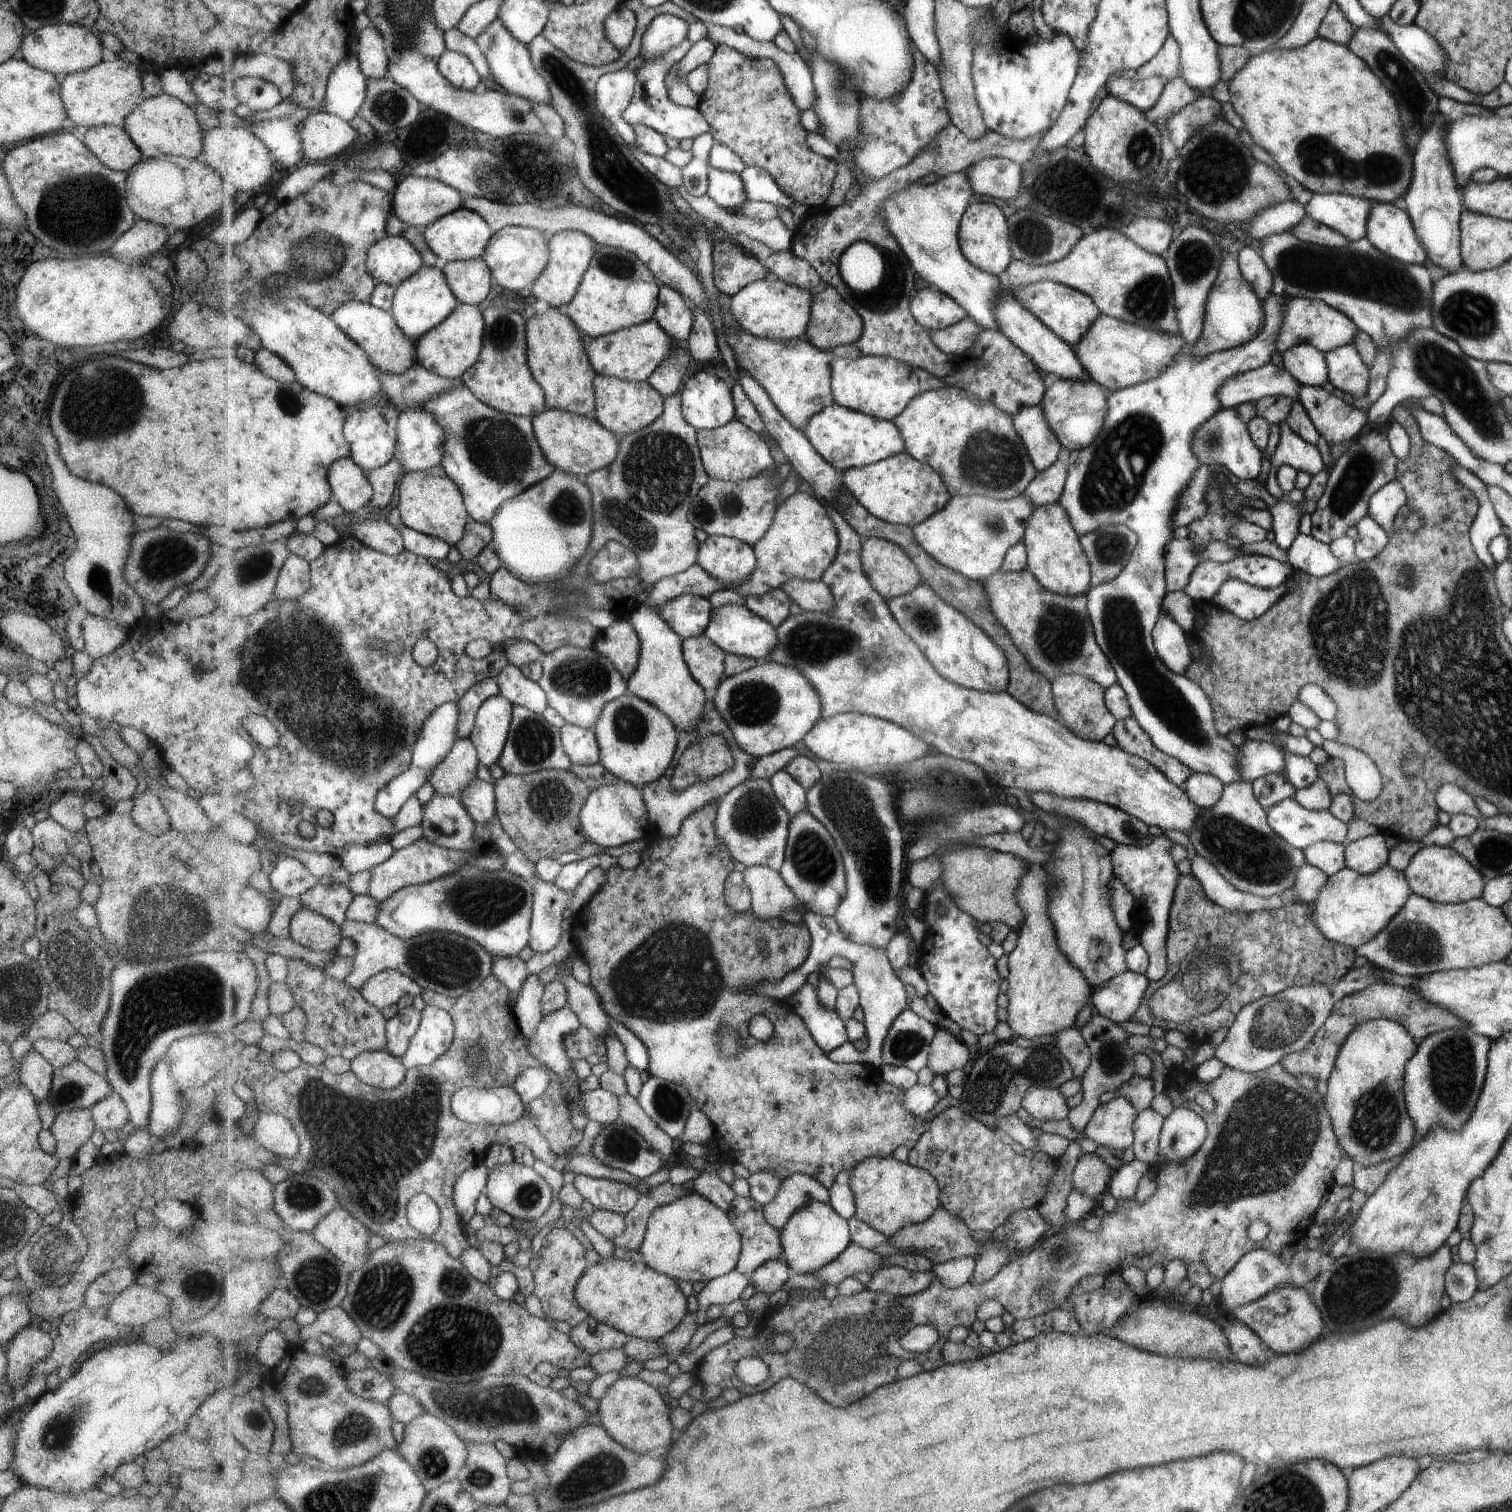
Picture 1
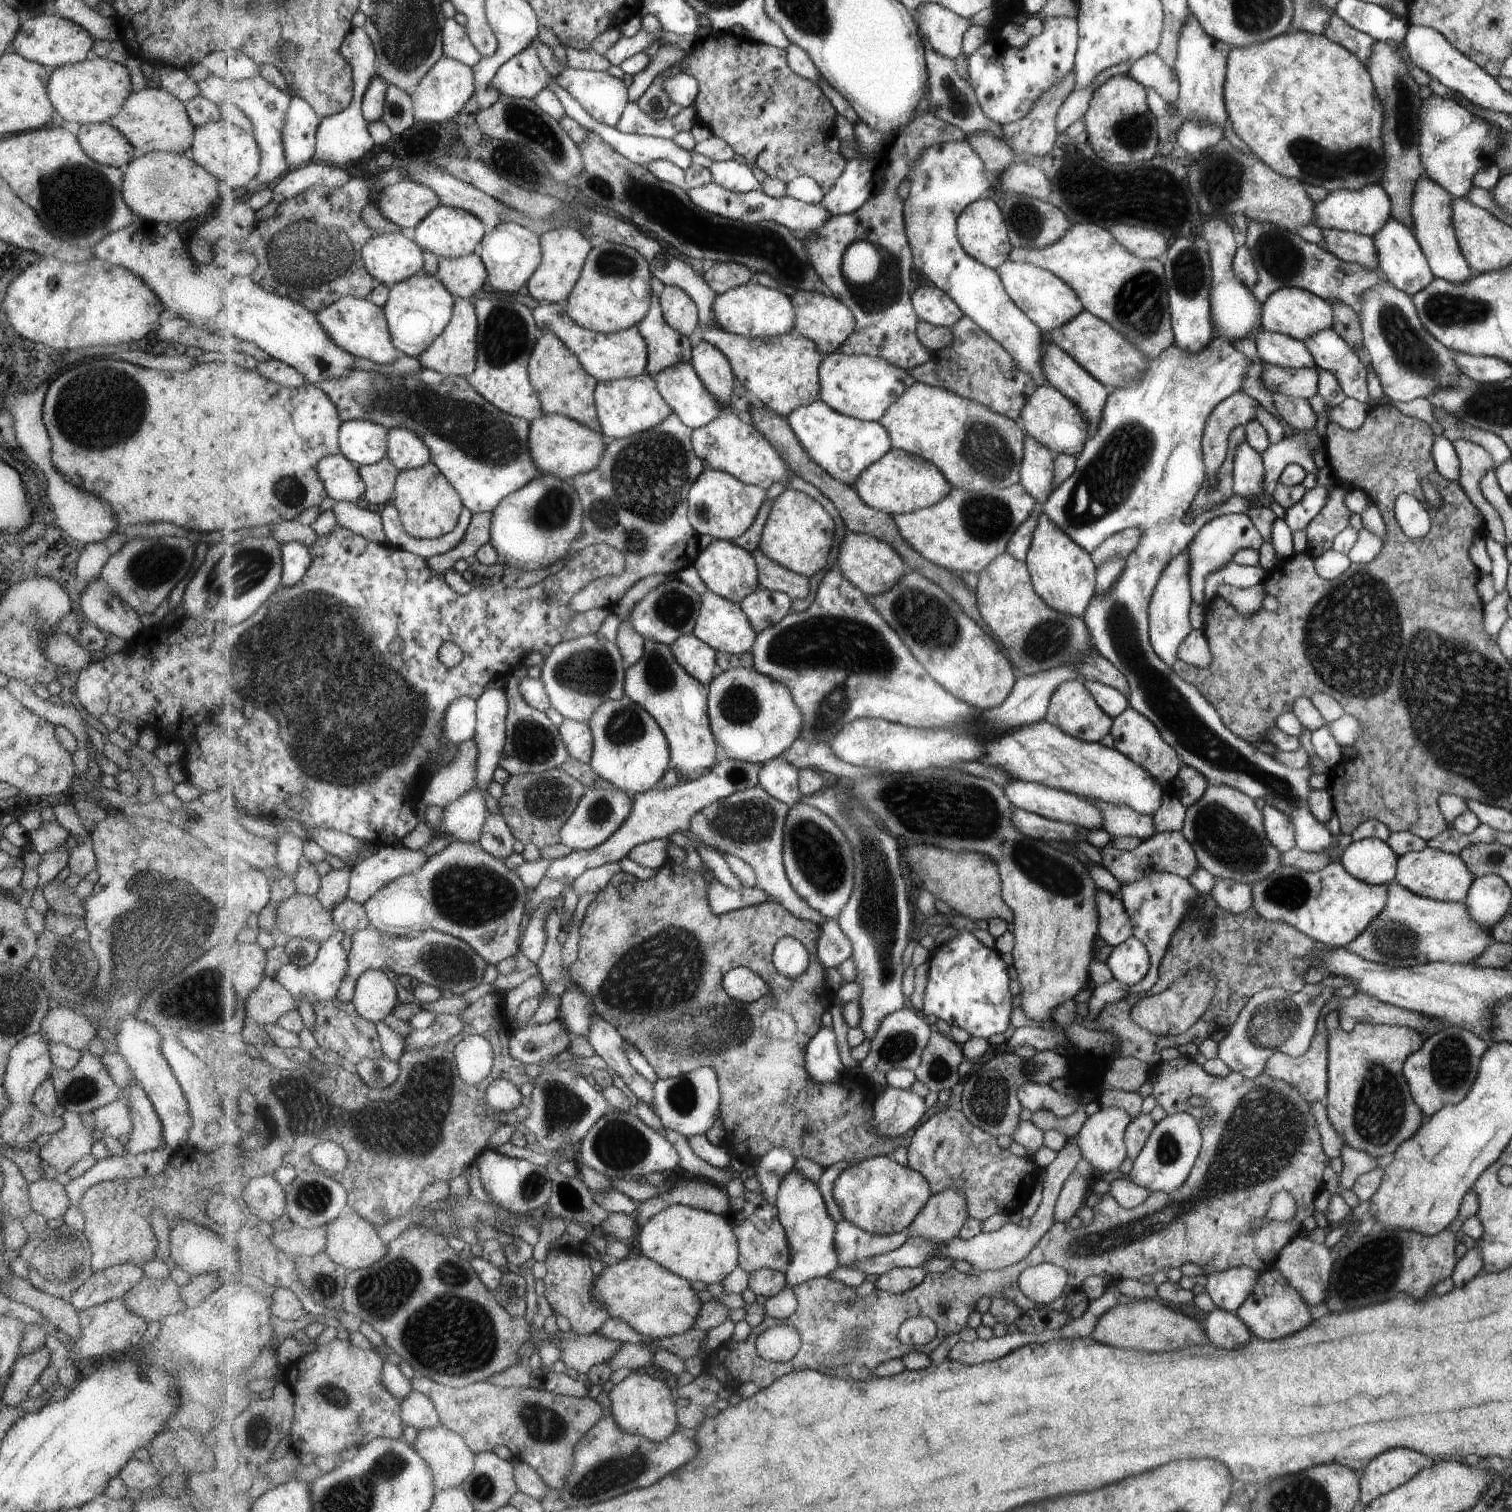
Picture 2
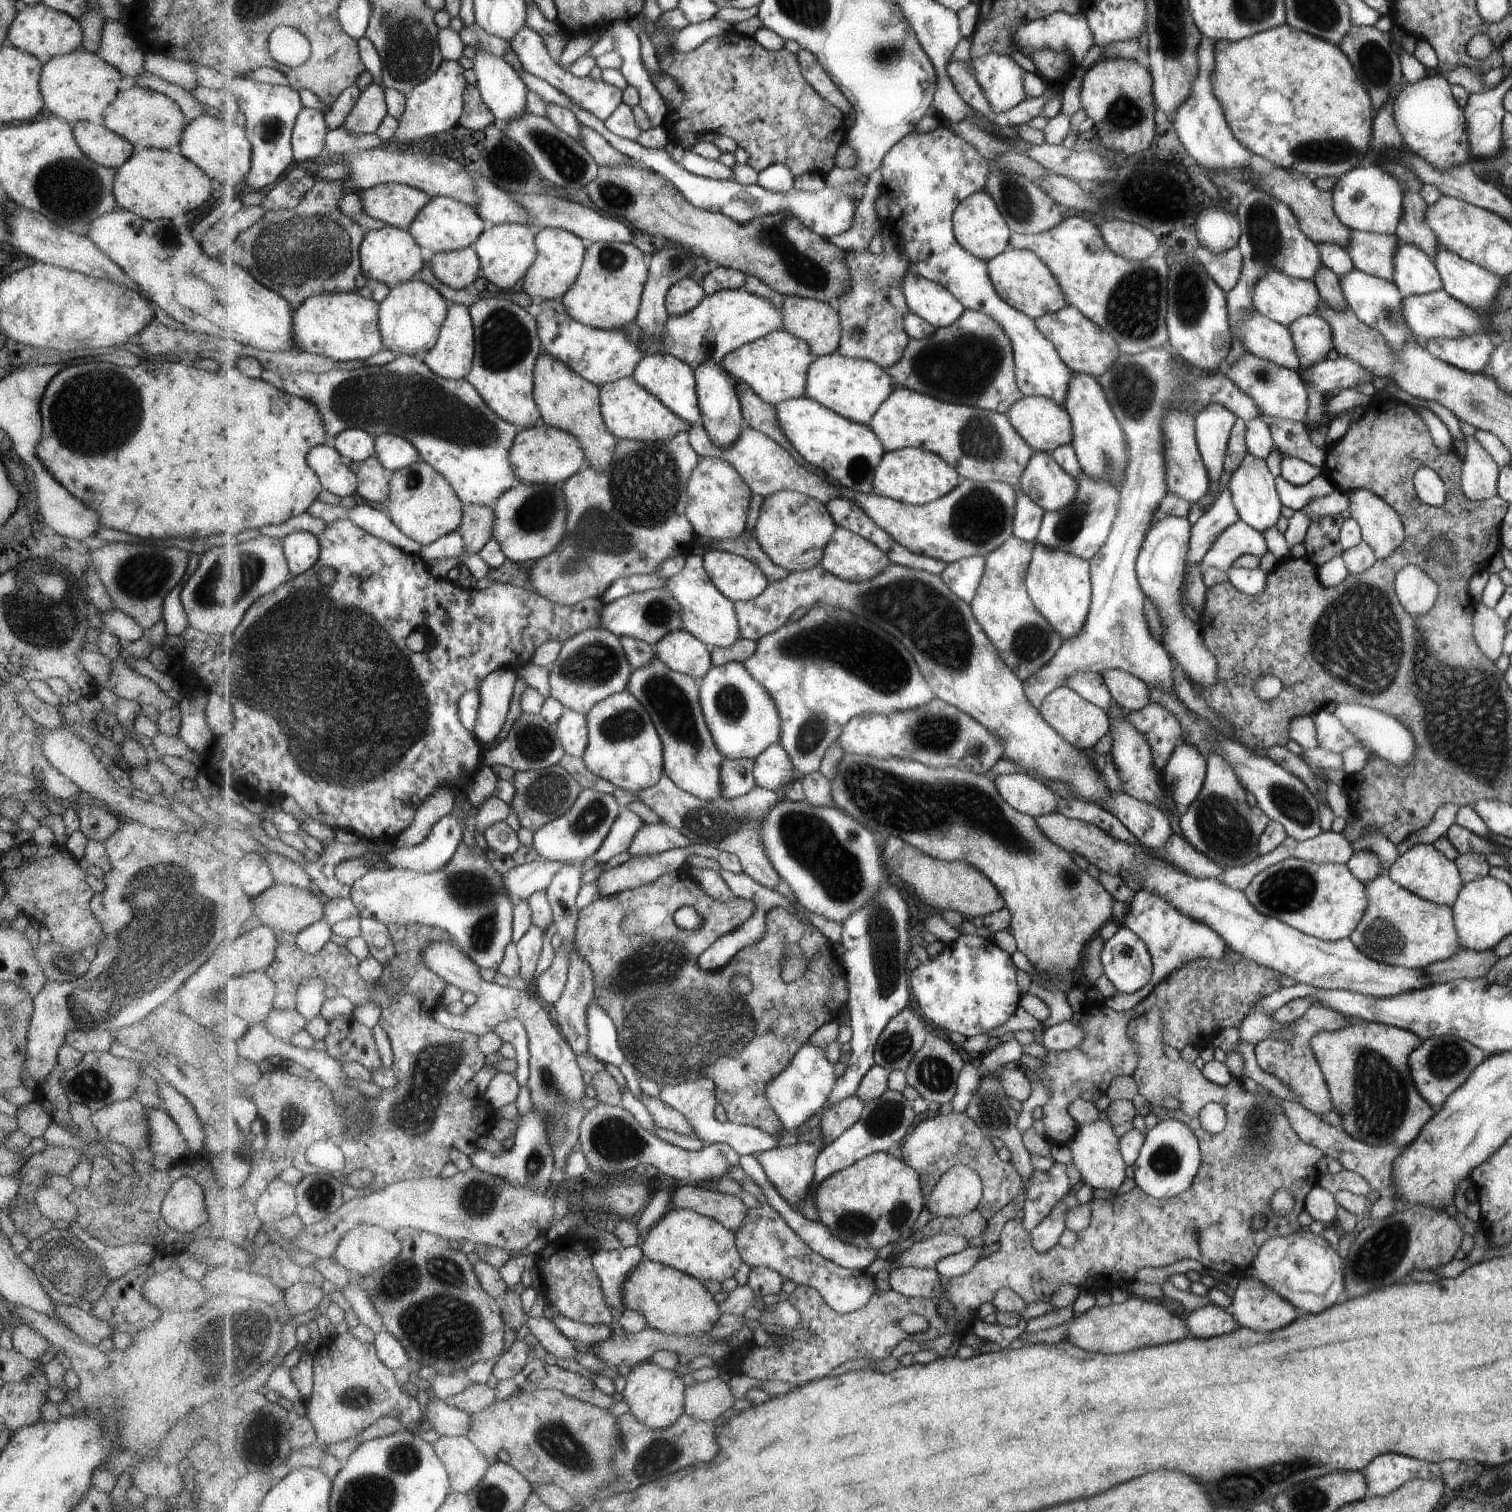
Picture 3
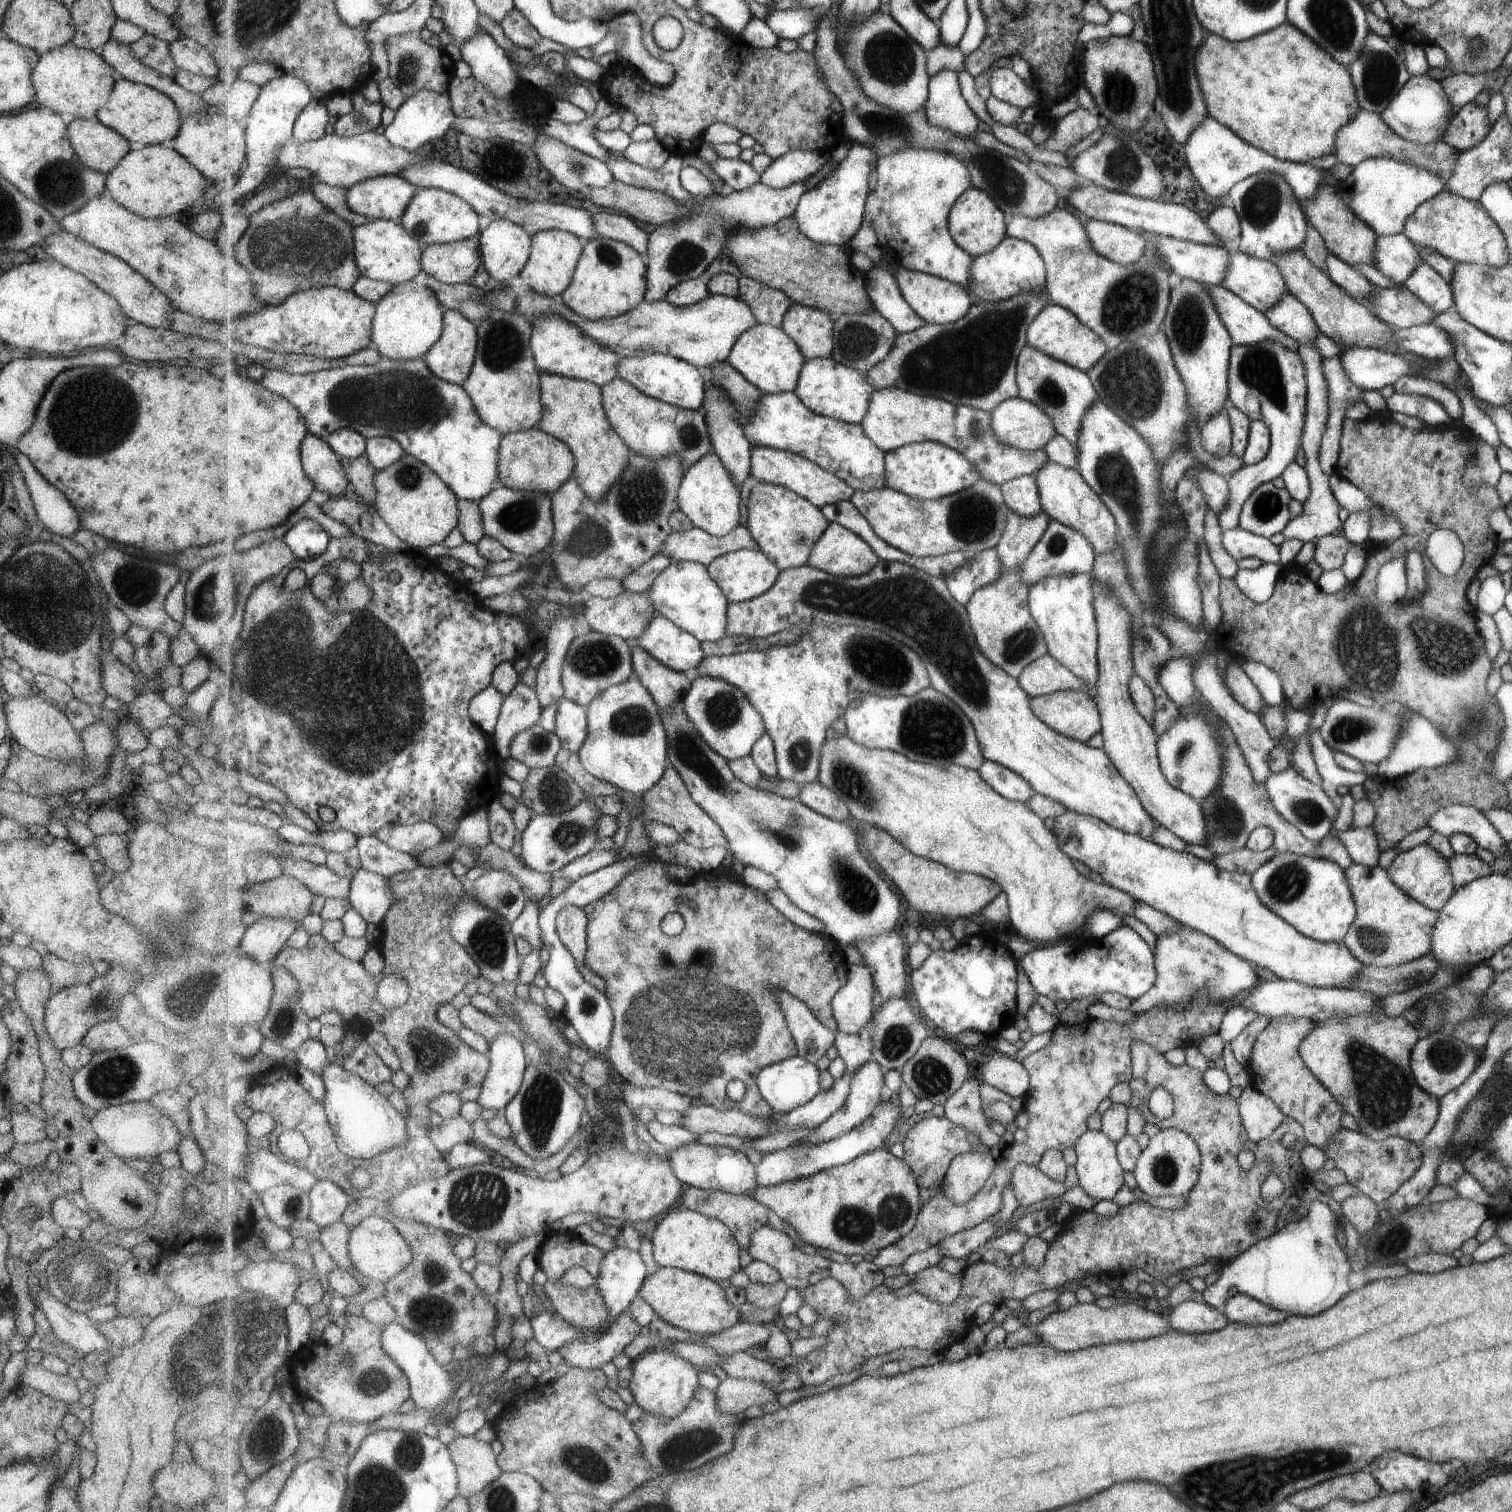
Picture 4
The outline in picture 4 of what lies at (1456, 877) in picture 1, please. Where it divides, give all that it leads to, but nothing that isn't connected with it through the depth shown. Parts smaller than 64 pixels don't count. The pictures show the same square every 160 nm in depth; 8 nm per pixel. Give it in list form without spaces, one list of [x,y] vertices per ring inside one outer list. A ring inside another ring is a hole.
[[[1426,843],[1407,851],[1399,851],[1384,870],[1399,890],[1416,902],[1422,903],[1423,906],[1429,907],[1430,910],[1438,912],[1449,901],[1451,894],[1454,894],[1453,876],[1450,874],[1447,859]]]

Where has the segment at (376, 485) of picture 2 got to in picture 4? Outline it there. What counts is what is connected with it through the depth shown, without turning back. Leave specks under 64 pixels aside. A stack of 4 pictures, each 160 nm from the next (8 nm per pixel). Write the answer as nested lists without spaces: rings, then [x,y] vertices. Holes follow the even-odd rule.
[[[363,454],[363,457],[357,459],[343,457],[341,461],[356,494],[367,501],[375,500],[377,497],[375,474],[377,474],[378,471],[375,466],[371,464],[369,457]]]

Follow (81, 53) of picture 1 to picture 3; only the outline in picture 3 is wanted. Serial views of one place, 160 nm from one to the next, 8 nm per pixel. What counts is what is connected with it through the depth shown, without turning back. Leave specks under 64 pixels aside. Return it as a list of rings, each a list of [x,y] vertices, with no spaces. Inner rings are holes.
[[[42,3],[17,8],[9,25],[6,43],[36,58],[42,65],[51,58],[71,53],[83,42],[79,23],[65,13],[51,10]]]

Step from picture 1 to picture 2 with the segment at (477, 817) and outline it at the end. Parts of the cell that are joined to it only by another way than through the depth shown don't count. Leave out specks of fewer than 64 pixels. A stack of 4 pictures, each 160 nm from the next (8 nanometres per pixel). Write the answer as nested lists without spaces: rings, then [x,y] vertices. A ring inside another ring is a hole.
[[[487,813],[480,845],[489,854],[500,859],[513,854],[515,839],[516,836],[501,813]]]

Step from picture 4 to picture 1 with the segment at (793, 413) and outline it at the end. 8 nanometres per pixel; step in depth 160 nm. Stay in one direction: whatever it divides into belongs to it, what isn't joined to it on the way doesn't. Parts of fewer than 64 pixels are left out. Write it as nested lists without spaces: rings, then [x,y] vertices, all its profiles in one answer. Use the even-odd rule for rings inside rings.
[[[833,403],[811,417],[803,432],[815,445],[819,454],[823,455],[823,458],[826,458],[827,462],[830,462],[841,474],[846,470],[867,466],[891,455],[902,453],[907,448],[902,430],[899,430],[895,421],[880,419],[839,403]]]

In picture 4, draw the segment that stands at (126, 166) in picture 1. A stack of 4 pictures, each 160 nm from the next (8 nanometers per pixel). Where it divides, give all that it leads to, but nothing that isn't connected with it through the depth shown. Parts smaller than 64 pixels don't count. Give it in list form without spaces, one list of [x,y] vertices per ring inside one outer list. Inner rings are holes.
[[[73,119],[66,127],[76,157],[88,169],[106,175],[130,151],[126,138],[98,120]]]

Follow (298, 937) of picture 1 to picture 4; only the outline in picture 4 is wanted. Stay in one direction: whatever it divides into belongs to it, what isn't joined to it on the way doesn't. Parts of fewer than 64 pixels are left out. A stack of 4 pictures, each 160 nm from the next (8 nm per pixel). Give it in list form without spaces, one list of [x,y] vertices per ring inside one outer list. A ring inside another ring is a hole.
[[[283,874],[266,882],[245,883],[243,900],[252,918],[289,918],[303,921],[311,915],[315,894],[301,880]]]

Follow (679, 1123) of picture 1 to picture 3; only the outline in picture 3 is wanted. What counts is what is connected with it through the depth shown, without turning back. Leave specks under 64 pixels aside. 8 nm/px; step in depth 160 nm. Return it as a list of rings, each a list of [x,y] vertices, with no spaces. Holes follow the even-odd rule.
[[[709,1077],[695,1079],[680,1085],[664,1085],[660,1098],[674,1109],[680,1110],[690,1121],[694,1128],[696,1137],[706,1142],[707,1145],[715,1143],[730,1144],[740,1155],[749,1154],[755,1156],[765,1151],[770,1151],[779,1144],[782,1130],[777,1135],[769,1134],[764,1130],[749,1125],[738,1125],[727,1120],[725,1123],[719,1122],[715,1118],[715,1108],[713,1102],[718,1100],[716,1093],[716,1082]]]

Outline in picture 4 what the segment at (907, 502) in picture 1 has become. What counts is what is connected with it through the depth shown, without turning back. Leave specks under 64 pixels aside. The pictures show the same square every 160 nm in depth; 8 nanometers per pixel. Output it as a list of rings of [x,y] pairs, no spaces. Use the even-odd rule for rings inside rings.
[[[935,441],[909,443],[886,453],[886,487],[919,500],[937,500],[961,492],[983,479],[978,468],[964,454]]]

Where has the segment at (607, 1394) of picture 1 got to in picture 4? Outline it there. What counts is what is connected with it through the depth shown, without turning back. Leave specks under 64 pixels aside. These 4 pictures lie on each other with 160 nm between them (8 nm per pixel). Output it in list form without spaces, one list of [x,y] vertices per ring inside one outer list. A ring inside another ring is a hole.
[[[647,1349],[645,1355],[631,1365],[634,1370],[629,1390],[635,1403],[644,1412],[658,1414],[667,1418],[675,1418],[687,1410],[699,1386],[699,1373],[702,1370],[695,1364],[687,1362],[673,1351]]]

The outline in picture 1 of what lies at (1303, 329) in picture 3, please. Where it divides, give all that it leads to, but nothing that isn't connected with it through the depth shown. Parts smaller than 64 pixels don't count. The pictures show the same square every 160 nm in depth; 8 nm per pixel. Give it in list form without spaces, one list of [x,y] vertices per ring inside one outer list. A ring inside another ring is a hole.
[[[1349,343],[1323,354],[1332,386],[1353,399],[1363,397],[1369,384],[1369,367],[1362,361],[1355,347]]]

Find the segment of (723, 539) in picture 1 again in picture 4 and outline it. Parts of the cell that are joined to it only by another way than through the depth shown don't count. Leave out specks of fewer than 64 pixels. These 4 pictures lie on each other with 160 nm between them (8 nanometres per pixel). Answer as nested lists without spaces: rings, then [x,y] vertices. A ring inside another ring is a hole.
[[[751,549],[731,551],[718,556],[711,562],[708,569],[715,582],[722,586],[731,603],[748,601],[765,594],[770,588],[773,588],[775,582],[778,581],[779,574],[782,573],[782,570],[768,554]]]

